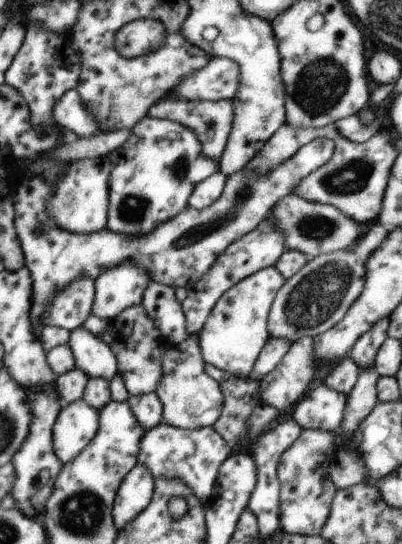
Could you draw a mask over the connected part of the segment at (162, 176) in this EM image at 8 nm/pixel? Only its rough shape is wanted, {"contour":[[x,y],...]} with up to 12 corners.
{"contour":[[144,118],[116,152],[110,228],[132,238],[218,172],[196,132]]}

